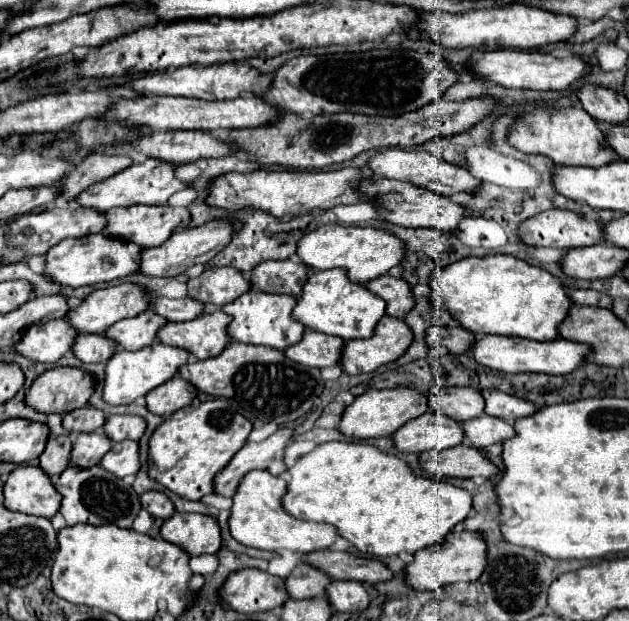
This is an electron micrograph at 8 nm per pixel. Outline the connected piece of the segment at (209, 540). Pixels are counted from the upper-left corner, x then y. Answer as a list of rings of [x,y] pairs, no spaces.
[[[174,513],[160,527],[160,537],[168,543],[180,545],[192,557],[216,553],[222,541],[216,519],[198,513]]]

